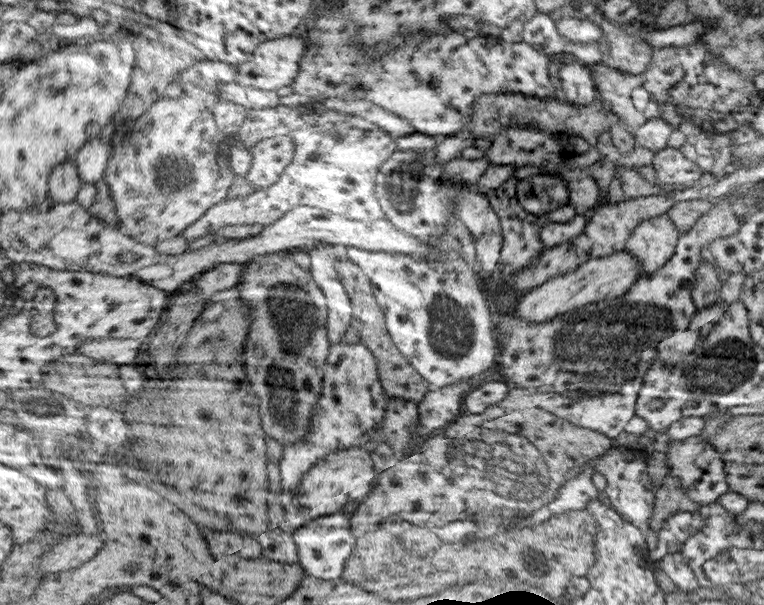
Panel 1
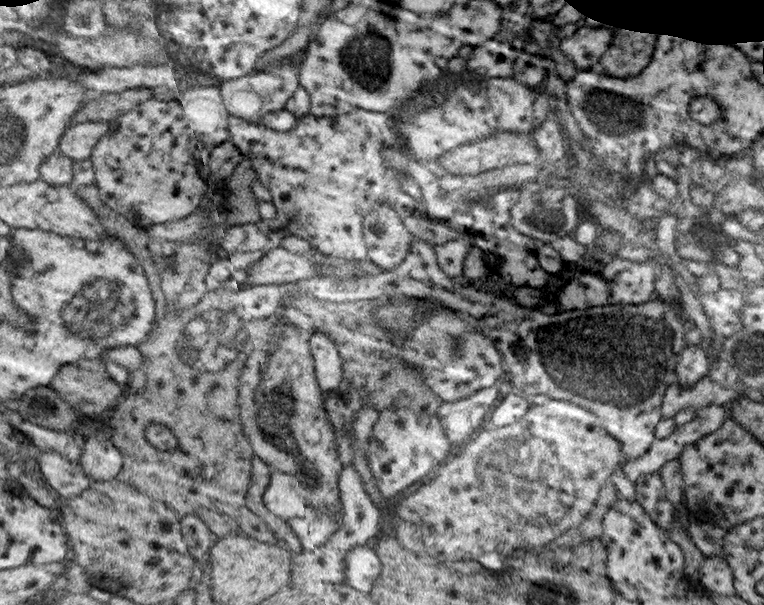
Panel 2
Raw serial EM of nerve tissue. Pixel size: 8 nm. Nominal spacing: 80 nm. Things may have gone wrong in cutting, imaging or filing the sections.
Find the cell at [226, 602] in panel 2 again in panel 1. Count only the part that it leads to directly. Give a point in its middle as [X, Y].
[258, 584]

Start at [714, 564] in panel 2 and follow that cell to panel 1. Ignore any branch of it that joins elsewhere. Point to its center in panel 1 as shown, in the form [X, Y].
[674, 565]

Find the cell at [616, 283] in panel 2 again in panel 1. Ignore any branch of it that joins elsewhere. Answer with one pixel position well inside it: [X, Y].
[653, 242]

